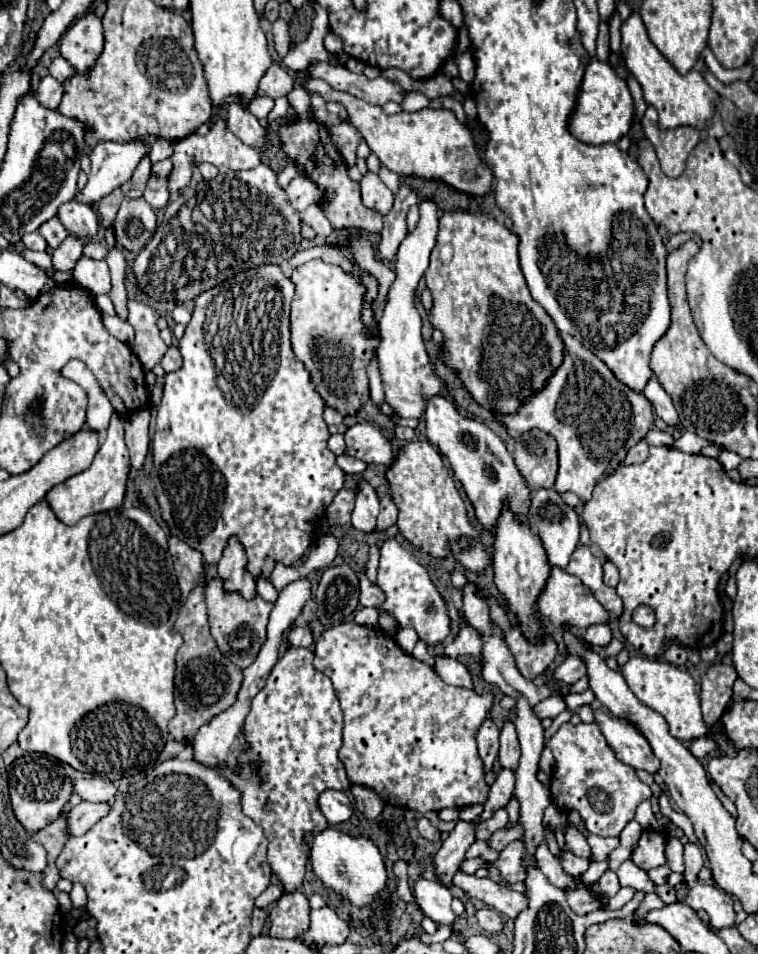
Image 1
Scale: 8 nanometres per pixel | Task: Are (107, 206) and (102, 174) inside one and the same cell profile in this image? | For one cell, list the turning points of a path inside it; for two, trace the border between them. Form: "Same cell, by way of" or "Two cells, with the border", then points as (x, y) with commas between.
Two cells, with the border (93, 204), (97, 203), (101, 198), (103, 198), (103, 196), (111, 194), (111, 192), (115, 190), (115, 188), (121, 187)

